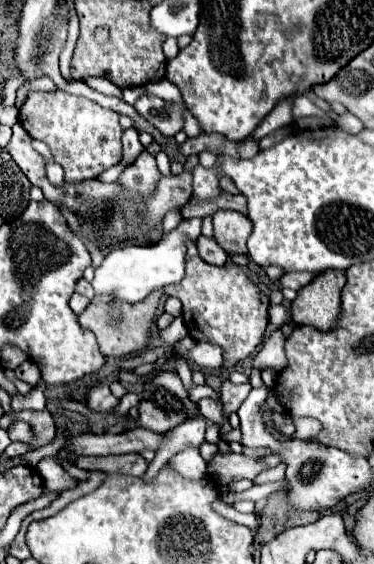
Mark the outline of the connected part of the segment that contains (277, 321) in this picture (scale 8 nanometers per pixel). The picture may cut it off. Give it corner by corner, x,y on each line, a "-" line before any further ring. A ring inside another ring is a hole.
279,304
279,306
271,306
269,308
269,322
275,324
277,328
281,328
283,324
291,324
293,320
289,316
289,310
283,304

